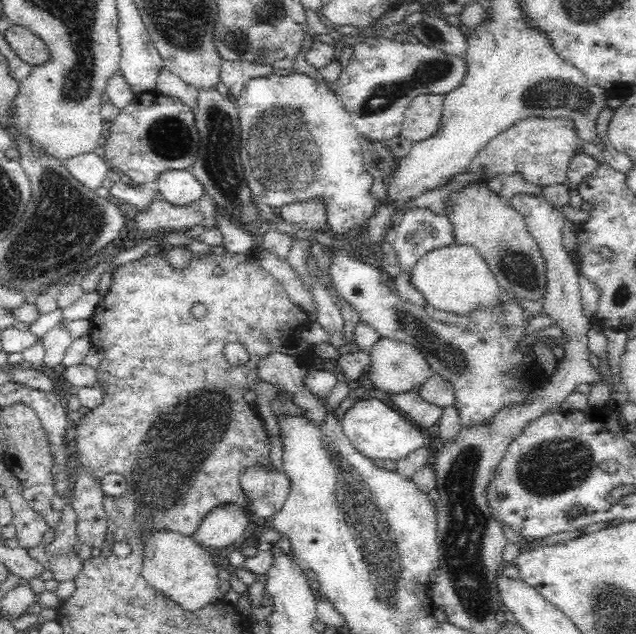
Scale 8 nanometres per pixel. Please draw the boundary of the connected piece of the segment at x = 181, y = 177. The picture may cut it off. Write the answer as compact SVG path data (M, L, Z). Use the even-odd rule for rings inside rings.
M190 169L162 172L154 183L156 194L174 206L196 206L205 194Z

